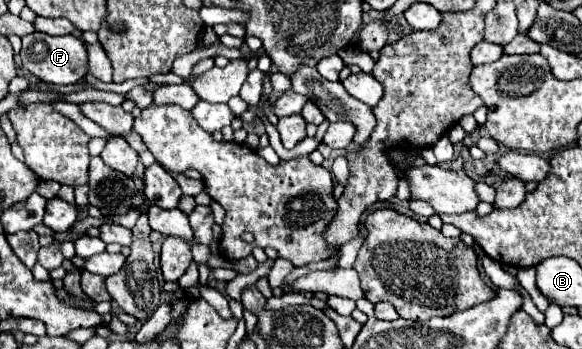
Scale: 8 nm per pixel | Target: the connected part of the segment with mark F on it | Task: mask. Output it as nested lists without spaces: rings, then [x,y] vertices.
[[[31,33],[23,37],[23,47],[21,47],[21,63],[23,69],[27,69],[31,75],[45,83],[53,85],[71,85],[77,83],[87,75],[87,49],[81,39],[75,35],[67,37],[53,37],[47,33]]]

